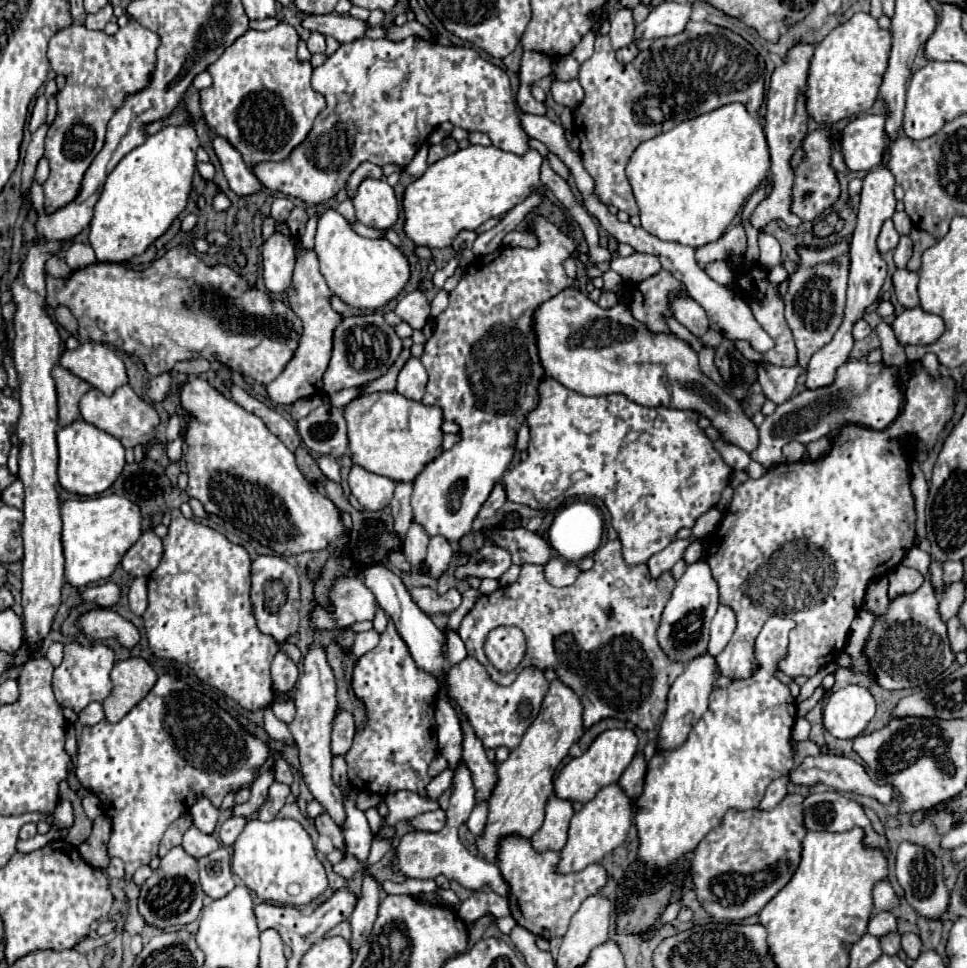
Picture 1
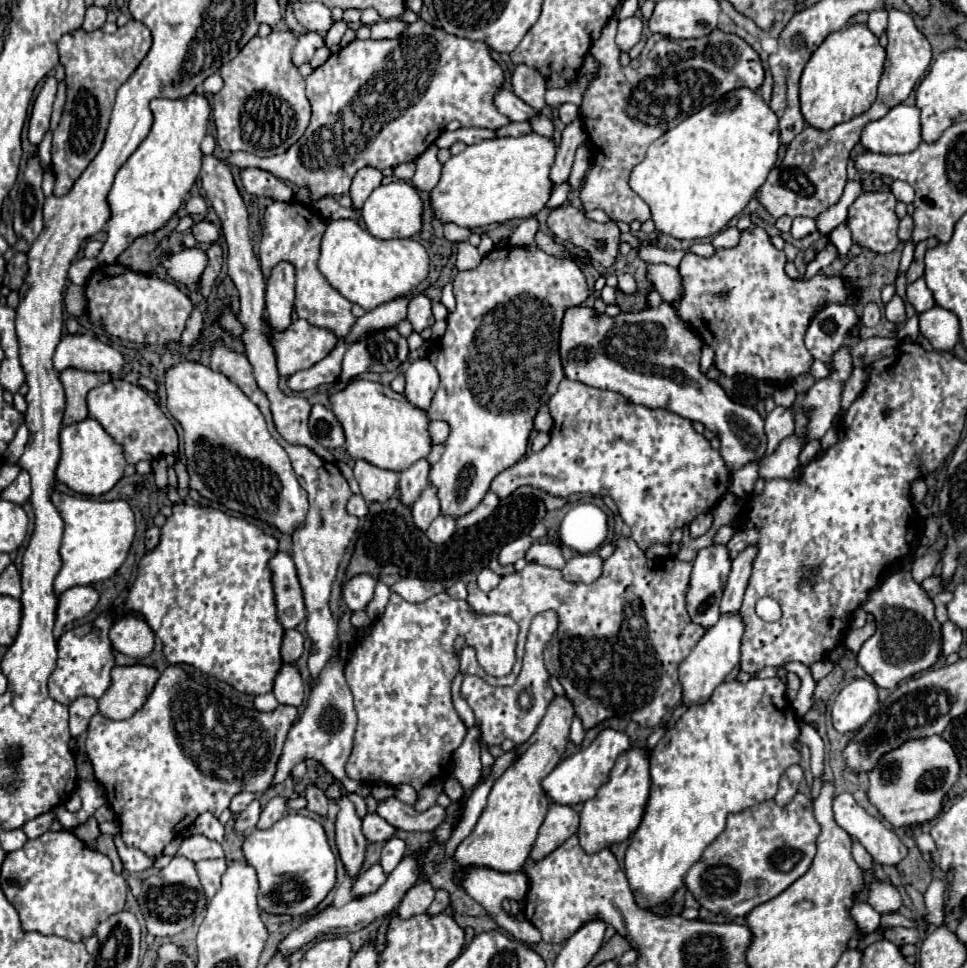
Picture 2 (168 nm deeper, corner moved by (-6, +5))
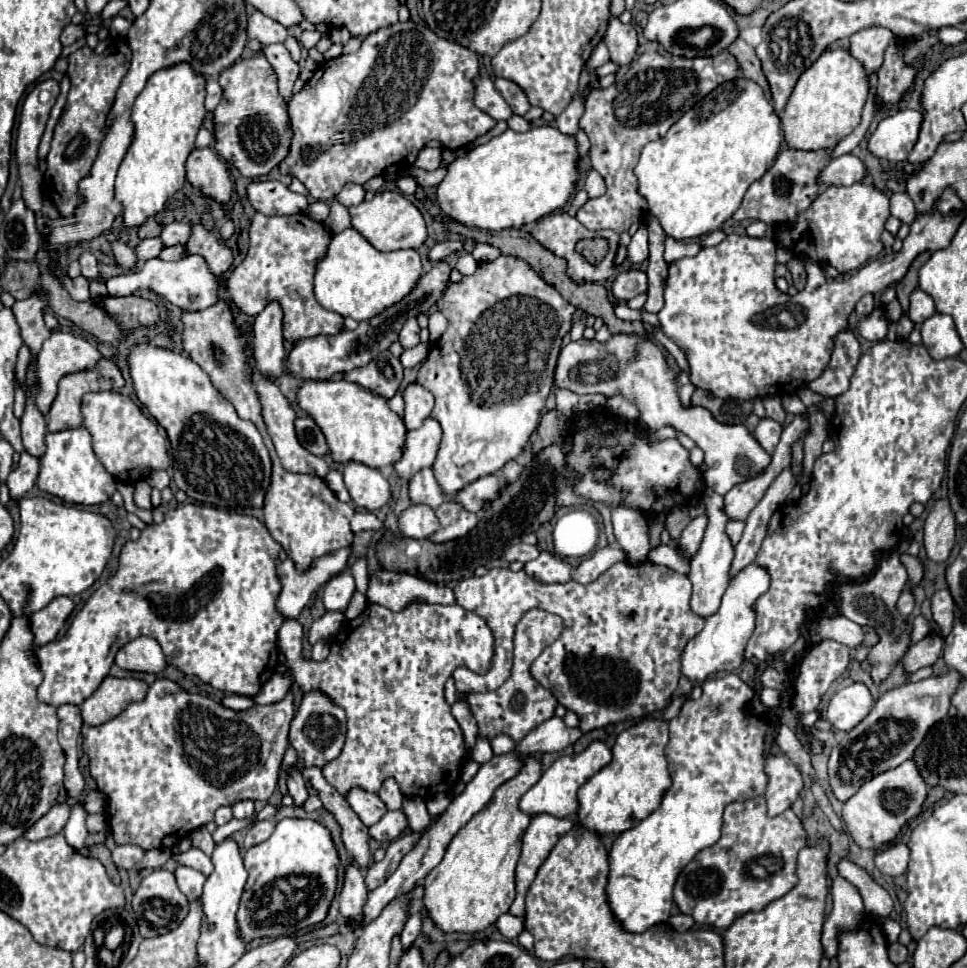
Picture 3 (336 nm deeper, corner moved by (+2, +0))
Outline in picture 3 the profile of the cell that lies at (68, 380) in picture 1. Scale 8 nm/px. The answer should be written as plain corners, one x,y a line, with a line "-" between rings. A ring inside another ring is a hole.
99,359
99,363
93,367
93,369
83,369
79,373
71,373
71,375
65,375
61,381
59,381
59,393
57,393
57,399
53,401
51,405
51,411
47,415
47,429
53,433
53,431
63,431
63,429
75,429
75,427
81,427
83,423
83,417
81,417
81,397
89,391
117,391
125,385
123,381
123,375
119,371
119,367
111,361
111,359

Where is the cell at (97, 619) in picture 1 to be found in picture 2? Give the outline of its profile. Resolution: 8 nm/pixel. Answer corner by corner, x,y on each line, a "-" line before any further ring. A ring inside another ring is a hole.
137,616
115,620
109,630
109,638
119,652
131,658
143,658
153,650
153,632
149,632
149,624

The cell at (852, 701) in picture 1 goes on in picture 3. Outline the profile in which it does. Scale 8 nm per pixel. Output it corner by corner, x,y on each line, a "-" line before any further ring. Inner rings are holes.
851,683
849,687
839,689
827,707
825,717
839,729
839,731
851,731
857,723
861,723
869,709
873,709
875,701
869,693
869,689
863,683

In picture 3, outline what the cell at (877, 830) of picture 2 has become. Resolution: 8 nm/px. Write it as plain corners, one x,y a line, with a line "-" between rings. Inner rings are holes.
903,843
891,845
889,849
877,853
875,857
875,867
889,877
899,877
907,873
907,863
909,863
909,849

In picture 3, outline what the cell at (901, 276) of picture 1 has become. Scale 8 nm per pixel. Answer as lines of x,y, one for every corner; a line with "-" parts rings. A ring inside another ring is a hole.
915,289
911,293
911,307
909,307
909,319
913,323
923,323
925,319
929,319
935,313
935,305
931,295
927,295
921,289

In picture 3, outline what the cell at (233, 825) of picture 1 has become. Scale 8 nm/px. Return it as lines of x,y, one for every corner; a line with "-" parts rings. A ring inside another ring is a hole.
237,801
231,805
231,811
233,811
233,817
235,819
251,819
253,813
255,813
255,807
253,807
253,801

